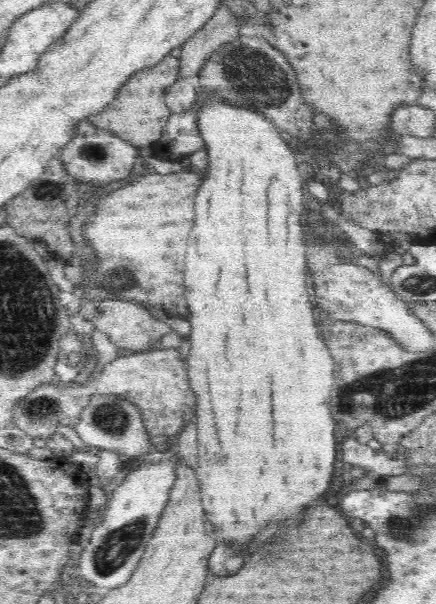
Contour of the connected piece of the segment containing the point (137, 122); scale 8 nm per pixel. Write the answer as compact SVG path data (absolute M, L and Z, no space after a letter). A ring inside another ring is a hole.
M165 55L160 63L134 72L128 81L118 90L116 99L104 108L104 113L96 113L88 117L90 124L96 128L106 130L124 141L134 145L137 149L154 146L163 135L167 119L171 115L165 102L164 87L172 85L179 77L180 60Z

